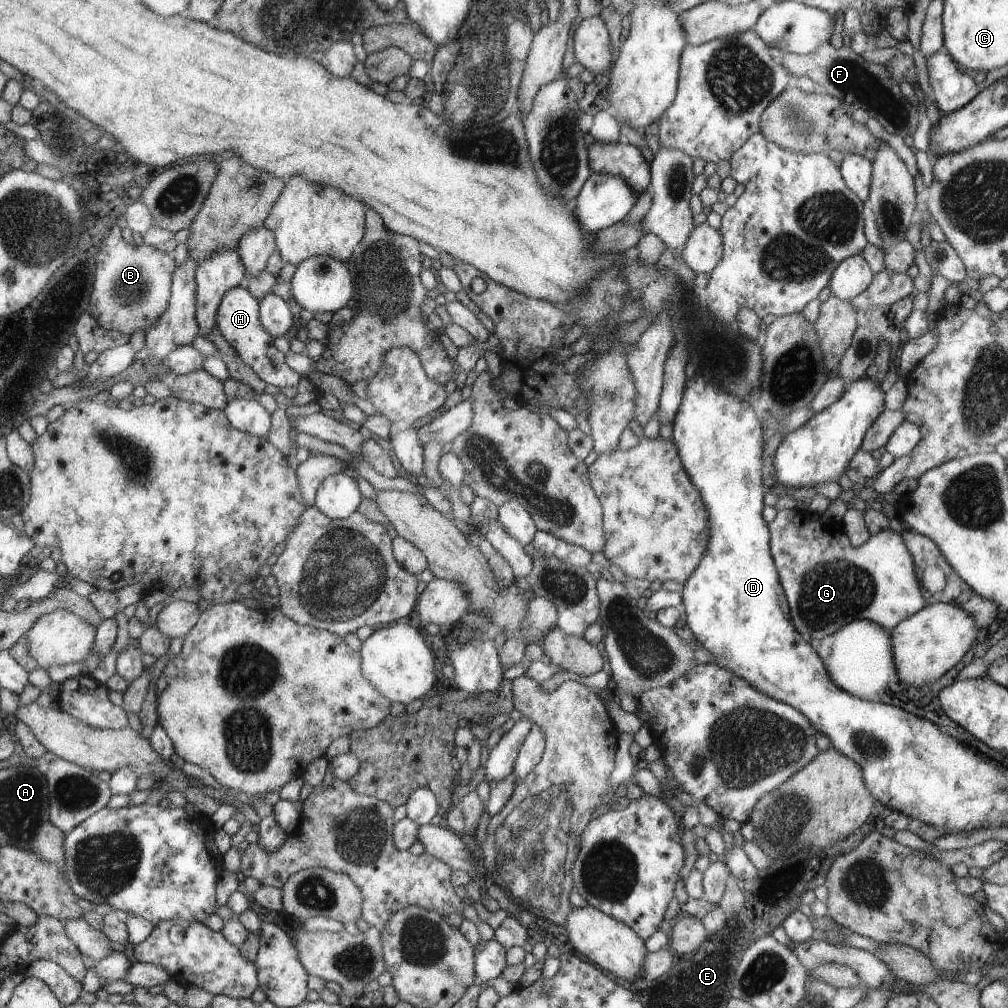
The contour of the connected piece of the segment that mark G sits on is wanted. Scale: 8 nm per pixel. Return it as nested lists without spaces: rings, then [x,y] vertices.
[[[778,510],[778,515],[767,524],[770,534],[770,551],[779,580],[784,590],[792,623],[798,633],[810,643],[822,640],[842,626],[855,620],[870,620],[893,631],[900,623],[917,614],[928,605],[921,579],[916,575],[912,554],[906,548],[900,533],[888,529],[870,536],[862,546],[854,548],[846,535],[833,523],[814,520],[802,521],[792,510]]]

